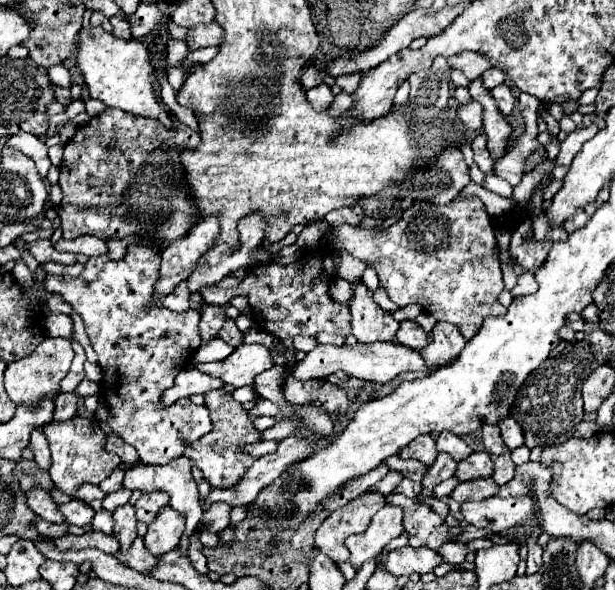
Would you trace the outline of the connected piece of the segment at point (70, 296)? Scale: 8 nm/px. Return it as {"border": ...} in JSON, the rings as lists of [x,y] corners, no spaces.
{"border":[[[131,245],[127,249],[127,255],[123,261],[109,261],[105,255],[91,257],[85,263],[85,269],[81,275],[45,275],[43,285],[49,289],[49,293],[59,293],[77,315],[81,315],[85,323],[85,333],[91,341],[91,347],[99,355],[99,365],[103,369],[103,383],[101,383],[101,397],[103,403],[111,409],[111,421],[109,427],[113,433],[117,433],[125,443],[133,445],[139,451],[141,461],[145,463],[169,463],[183,455],[185,447],[189,447],[199,437],[207,435],[211,429],[209,411],[205,405],[195,405],[189,399],[181,399],[171,407],[163,407],[159,397],[169,385],[173,385],[173,379],[177,373],[189,365],[191,355],[201,343],[199,335],[199,313],[189,309],[185,313],[175,313],[163,303],[147,305],[147,301],[153,295],[153,285],[157,281],[161,257],[153,247],[141,247]]]}

